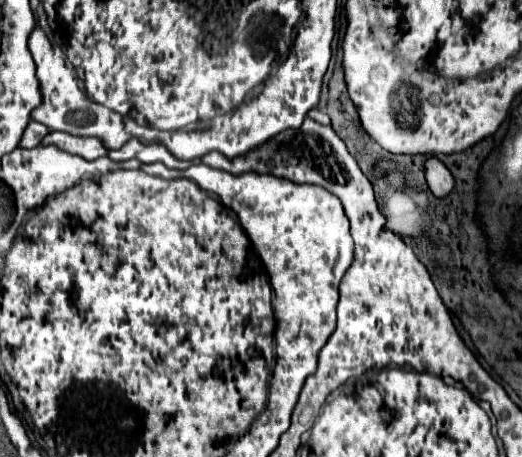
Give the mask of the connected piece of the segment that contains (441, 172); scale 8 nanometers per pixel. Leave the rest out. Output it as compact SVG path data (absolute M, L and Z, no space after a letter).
M429 158L425 162L425 176L427 176L427 184L431 188L431 192L437 196L437 198L443 198L447 196L453 186L455 186L455 178L453 174L447 170L447 166L443 162L439 162L437 158Z

